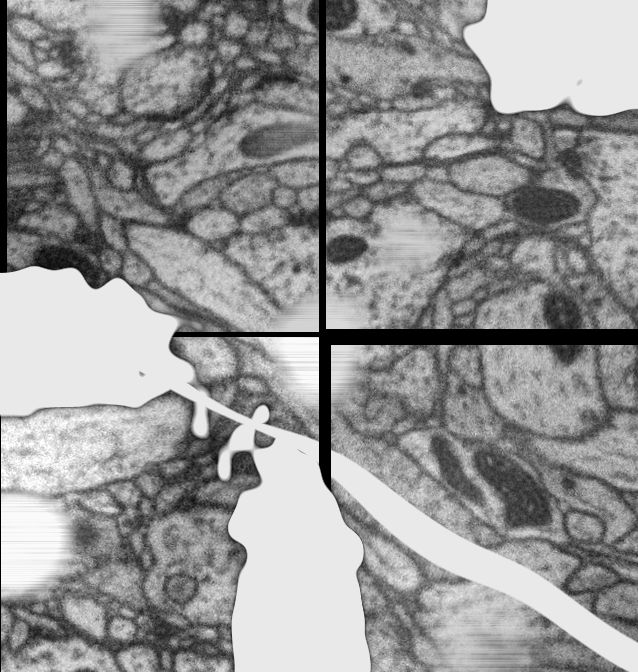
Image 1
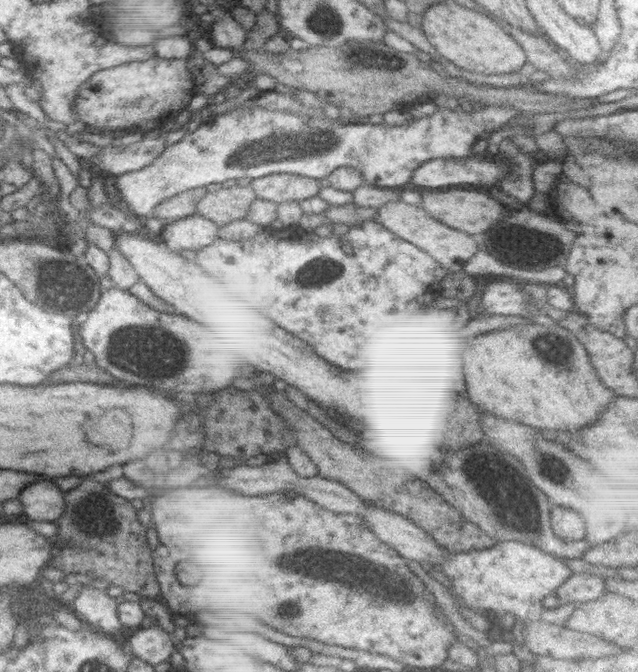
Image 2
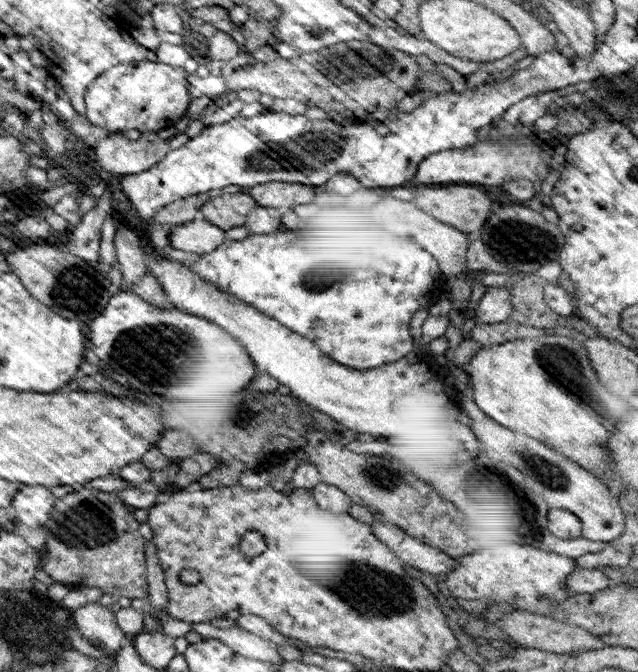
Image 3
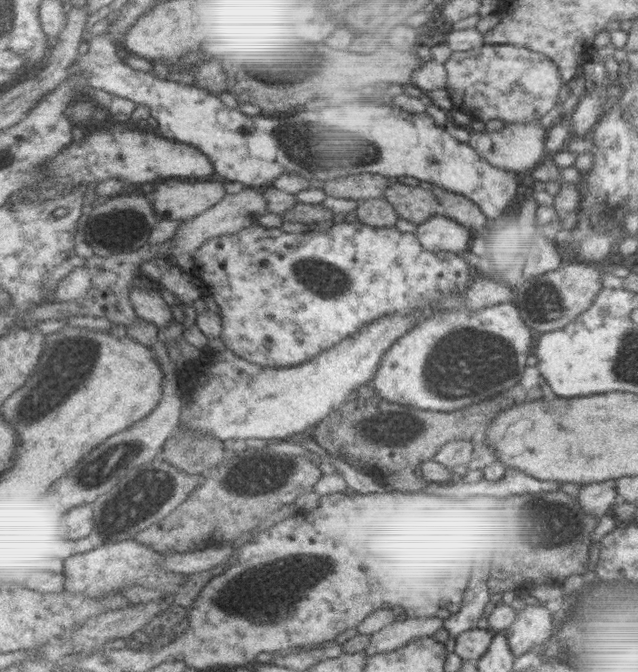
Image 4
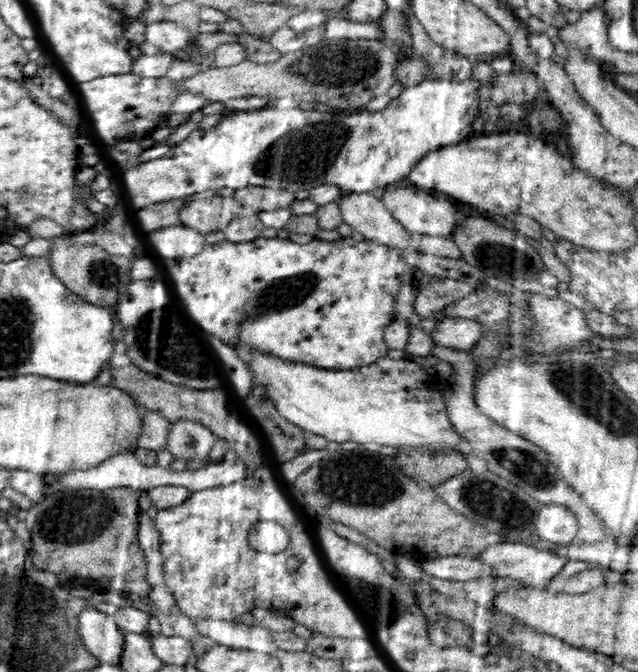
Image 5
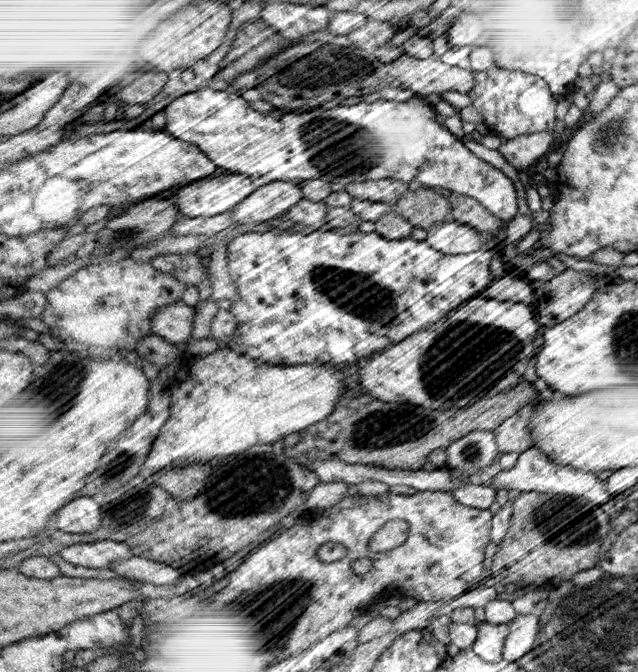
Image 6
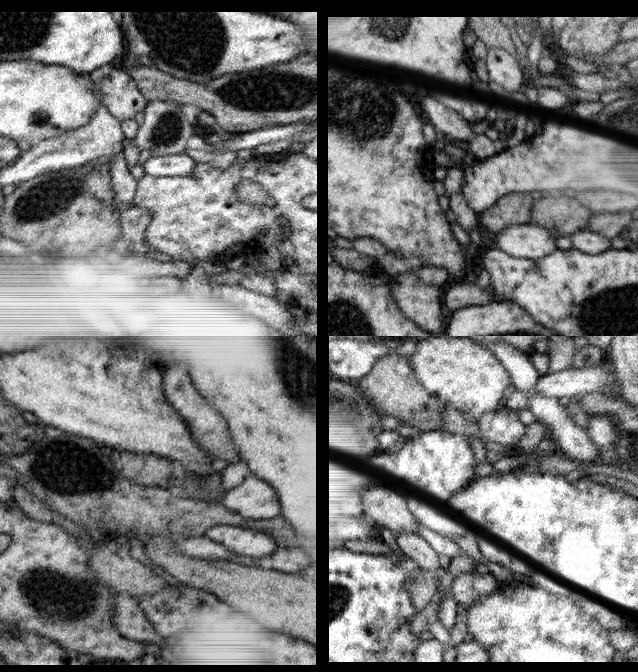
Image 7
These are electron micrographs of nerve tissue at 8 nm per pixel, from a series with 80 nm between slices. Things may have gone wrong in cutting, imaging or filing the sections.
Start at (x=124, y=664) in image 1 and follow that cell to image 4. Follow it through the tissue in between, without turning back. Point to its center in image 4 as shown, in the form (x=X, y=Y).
(x=469, y=646)

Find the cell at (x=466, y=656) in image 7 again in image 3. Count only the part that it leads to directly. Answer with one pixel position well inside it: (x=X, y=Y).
(x=496, y=305)

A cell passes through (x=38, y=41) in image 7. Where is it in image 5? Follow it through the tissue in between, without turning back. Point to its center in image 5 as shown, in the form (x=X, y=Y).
(x=34, y=325)

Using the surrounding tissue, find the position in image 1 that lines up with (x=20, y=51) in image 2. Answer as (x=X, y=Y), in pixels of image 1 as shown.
(x=57, y=45)

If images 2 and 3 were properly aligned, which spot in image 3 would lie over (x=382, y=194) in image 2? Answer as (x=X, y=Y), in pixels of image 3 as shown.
(x=384, y=194)

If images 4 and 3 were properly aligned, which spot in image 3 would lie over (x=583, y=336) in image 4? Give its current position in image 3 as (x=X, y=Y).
(x=39, y=326)

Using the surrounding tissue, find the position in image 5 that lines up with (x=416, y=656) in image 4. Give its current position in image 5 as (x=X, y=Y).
(x=231, y=662)

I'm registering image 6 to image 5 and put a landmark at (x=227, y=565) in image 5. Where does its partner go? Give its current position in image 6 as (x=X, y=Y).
(x=426, y=555)

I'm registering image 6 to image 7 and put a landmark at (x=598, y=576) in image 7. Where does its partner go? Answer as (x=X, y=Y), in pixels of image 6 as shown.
(x=37, y=216)

